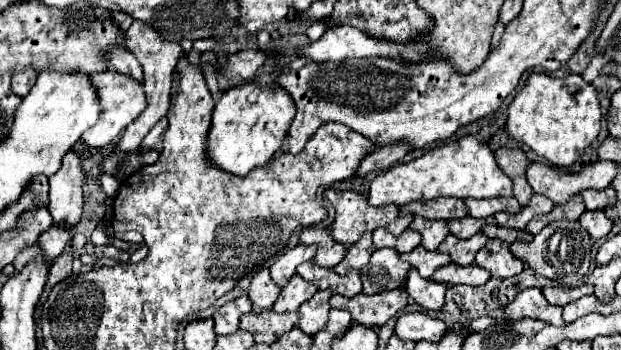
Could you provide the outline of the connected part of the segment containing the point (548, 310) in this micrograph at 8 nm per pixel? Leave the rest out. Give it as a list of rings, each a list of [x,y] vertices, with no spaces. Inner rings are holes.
[[[530,287],[530,289],[524,289],[522,293],[518,293],[518,297],[504,311],[514,321],[522,319],[522,317],[530,317],[530,319],[546,321],[556,327],[566,325],[562,319],[562,307],[550,305],[538,287]]]

